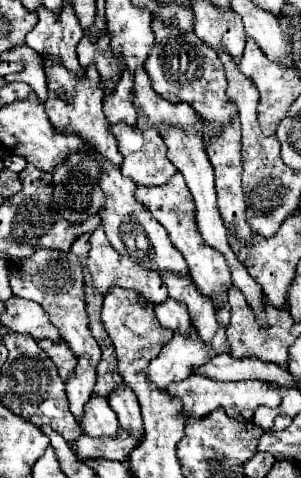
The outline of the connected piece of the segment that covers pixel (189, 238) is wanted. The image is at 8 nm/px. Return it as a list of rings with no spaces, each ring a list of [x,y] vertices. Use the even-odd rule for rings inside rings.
[[[176,172],[166,184],[162,186],[138,186],[136,188],[136,198],[142,206],[146,206],[152,214],[152,218],[156,218],[170,234],[174,246],[182,252],[186,264],[188,264],[188,270],[190,270],[190,276],[192,280],[196,282],[198,290],[212,298],[212,300],[218,300],[220,292],[228,292],[232,282],[230,282],[230,270],[226,266],[226,260],[222,258],[222,254],[218,254],[218,250],[206,246],[206,242],[202,240],[198,228],[196,228],[196,218],[194,218],[194,200],[192,200],[192,194],[182,178],[180,172]]]

